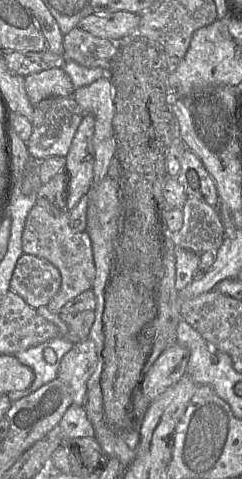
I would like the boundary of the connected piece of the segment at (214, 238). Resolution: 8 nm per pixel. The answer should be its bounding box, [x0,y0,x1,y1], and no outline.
[172,197,225,255]

